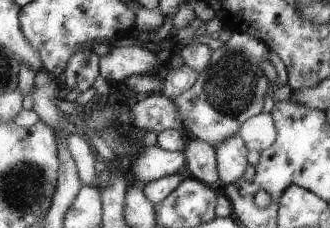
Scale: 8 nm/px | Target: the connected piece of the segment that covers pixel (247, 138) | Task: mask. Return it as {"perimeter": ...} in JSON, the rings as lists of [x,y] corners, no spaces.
{"perimeter":[[[260,112],[247,119],[240,126],[239,134],[249,150],[264,151],[274,143],[277,134],[271,112]]]}

